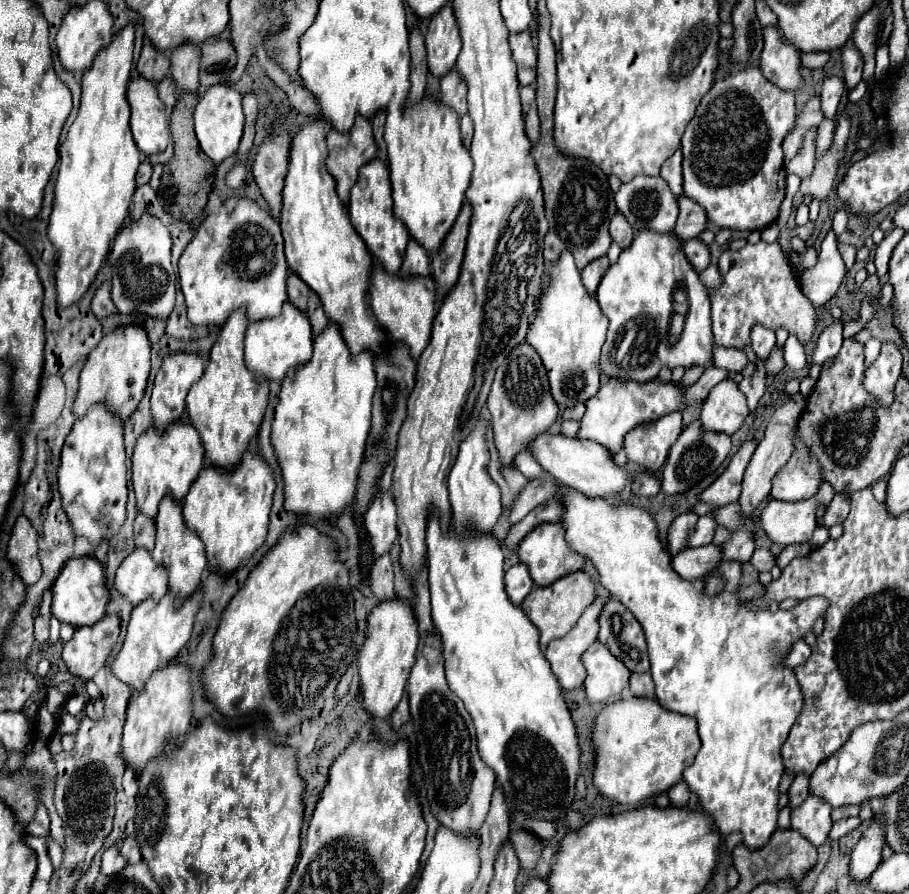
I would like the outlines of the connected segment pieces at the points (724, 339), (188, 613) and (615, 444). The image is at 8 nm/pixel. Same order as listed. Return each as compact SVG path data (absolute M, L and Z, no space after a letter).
M758 241L758 243L748 243L746 247L742 247L740 251L730 251L726 249L720 259L718 259L718 269L722 275L722 283L718 289L708 291L710 299L712 299L712 323L714 323L714 337L716 337L716 345L722 347L750 347L750 331L756 323L778 331L780 327L784 327L788 333L794 333L798 337L798 341L802 345L810 343L816 327L818 327L818 309L810 303L808 297L804 297L800 283L792 271L790 261L784 257L784 251L780 247L778 241L774 243L766 243L766 241Z
M198 589L190 599L184 601L184 605L180 609L176 609L172 605L174 597L168 593L164 595L164 599L160 603L146 599L144 603L136 605L132 609L132 615L130 615L130 623L128 623L128 631L126 631L122 649L118 651L114 661L110 663L112 673L120 681L128 683L132 689L142 691L146 681L150 679L150 675L156 669L160 669L162 665L166 665L168 661L172 661L178 655L178 651L186 645L186 641L190 639L194 617L196 617L198 607L200 607L200 599L202 599L202 593Z
M610 379L606 385L598 389L594 397L586 401L586 413L582 417L578 437L596 441L602 447L606 447L610 455L616 455L622 449L624 435L630 429L634 429L638 423L656 421L662 415L668 415L672 411L684 411L684 403L680 395L682 395L682 389L678 389L674 383L660 383L658 379L648 383Z

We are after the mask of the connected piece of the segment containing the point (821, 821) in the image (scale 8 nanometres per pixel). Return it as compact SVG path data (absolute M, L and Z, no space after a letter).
M808 795L804 805L792 811L792 829L804 835L814 847L820 847L832 829L830 811L832 807L828 807L828 803L824 803L820 797Z

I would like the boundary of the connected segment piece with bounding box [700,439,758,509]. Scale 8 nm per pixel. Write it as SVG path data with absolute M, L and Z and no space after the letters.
M748 439L738 453L730 459L726 471L700 495L700 501L706 501L712 505L712 509L718 509L722 505L734 503L740 497L742 491L742 477L746 471L746 465L750 461L750 455L756 449L756 439Z

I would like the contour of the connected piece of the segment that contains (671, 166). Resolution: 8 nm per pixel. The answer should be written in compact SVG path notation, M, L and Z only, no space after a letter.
M678 149L672 159L668 159L660 171L660 175L668 181L670 189L676 193L676 195L684 195L682 191L682 151Z

